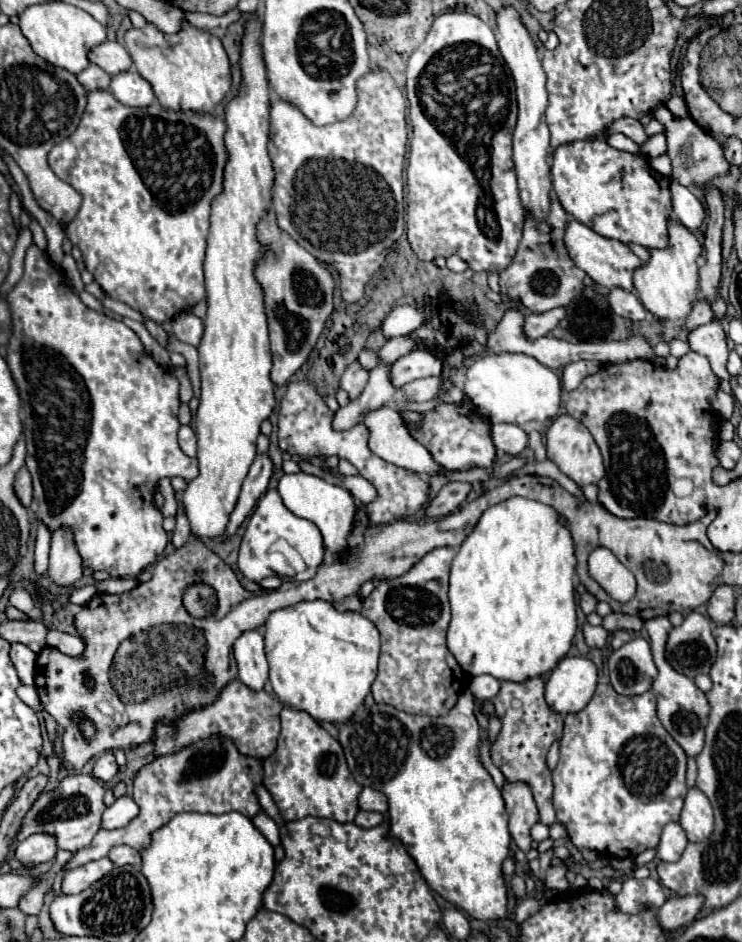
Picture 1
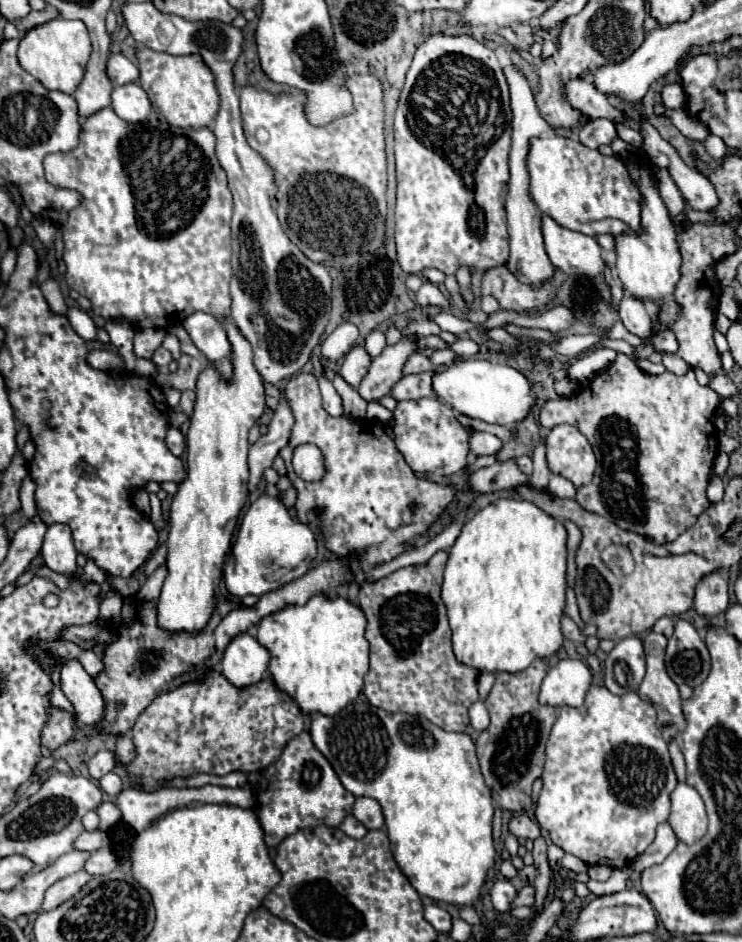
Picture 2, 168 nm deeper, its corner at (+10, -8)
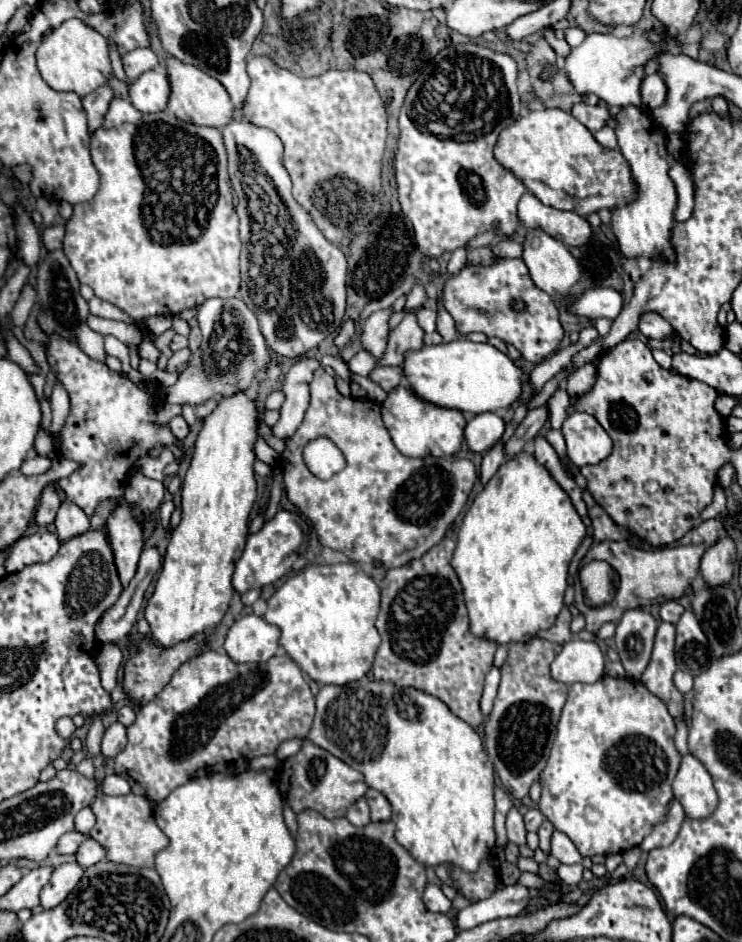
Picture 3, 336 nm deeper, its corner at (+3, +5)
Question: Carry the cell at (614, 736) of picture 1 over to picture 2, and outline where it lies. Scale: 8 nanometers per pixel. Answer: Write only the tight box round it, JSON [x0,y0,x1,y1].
[535,686,677,868]

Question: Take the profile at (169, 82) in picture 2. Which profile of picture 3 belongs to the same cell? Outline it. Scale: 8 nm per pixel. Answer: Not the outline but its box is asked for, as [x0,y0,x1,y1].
[166,57,236,127]

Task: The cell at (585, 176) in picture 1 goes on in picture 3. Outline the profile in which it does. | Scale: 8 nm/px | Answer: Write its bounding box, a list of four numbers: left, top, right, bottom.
[494,109,636,217]

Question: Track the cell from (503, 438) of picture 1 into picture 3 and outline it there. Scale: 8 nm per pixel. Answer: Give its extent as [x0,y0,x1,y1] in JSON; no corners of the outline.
[464,413,504,453]

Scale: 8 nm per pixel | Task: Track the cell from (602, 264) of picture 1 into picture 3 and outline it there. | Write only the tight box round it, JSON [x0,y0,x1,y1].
[518,193,590,247]

